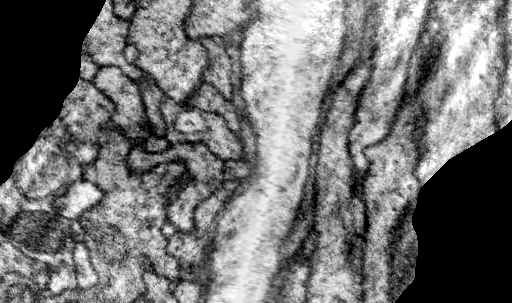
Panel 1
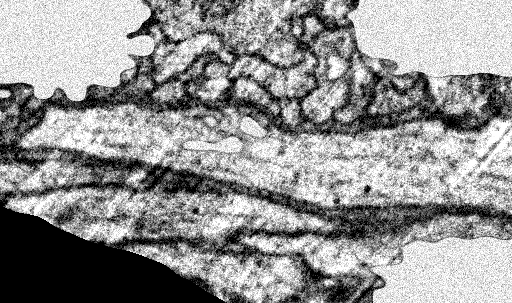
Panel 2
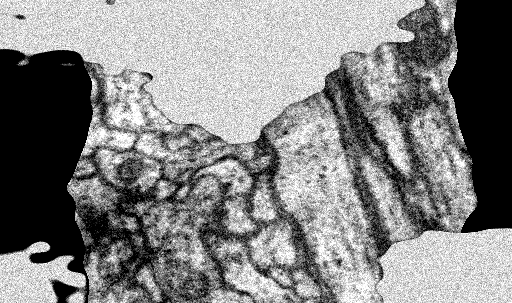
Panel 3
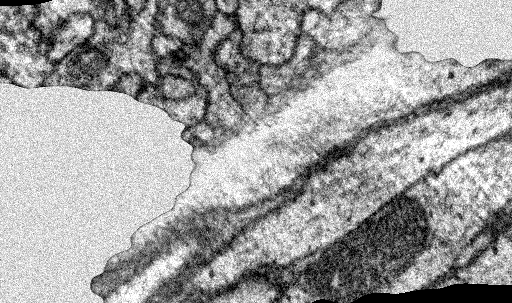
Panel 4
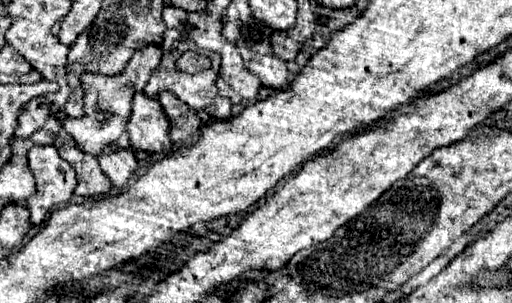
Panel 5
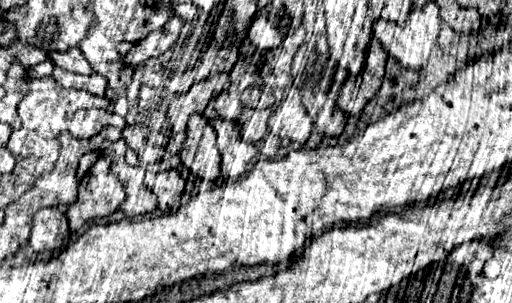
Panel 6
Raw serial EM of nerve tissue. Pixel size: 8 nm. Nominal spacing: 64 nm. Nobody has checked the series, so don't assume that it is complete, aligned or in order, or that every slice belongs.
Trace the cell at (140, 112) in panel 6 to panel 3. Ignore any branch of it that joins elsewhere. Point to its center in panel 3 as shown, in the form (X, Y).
(272, 301)

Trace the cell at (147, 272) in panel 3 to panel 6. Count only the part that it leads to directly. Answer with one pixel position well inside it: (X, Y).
(161, 41)

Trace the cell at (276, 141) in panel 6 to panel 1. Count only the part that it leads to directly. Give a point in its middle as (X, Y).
(241, 170)

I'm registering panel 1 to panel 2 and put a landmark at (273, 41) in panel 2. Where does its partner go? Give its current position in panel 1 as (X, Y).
(157, 183)

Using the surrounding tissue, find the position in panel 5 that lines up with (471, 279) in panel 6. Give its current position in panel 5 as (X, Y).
(438, 190)

